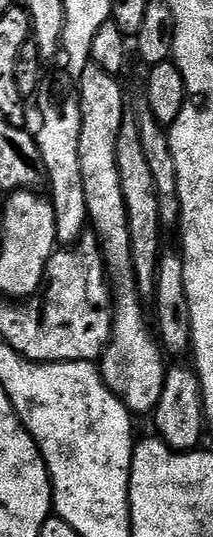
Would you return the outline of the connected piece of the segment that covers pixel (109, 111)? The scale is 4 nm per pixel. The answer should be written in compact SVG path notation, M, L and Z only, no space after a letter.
M111 20L101 25L97 36L93 39L91 48L92 64L85 67L79 80L79 102L81 103L81 184L85 186L85 207L90 228L99 239L103 248L103 262L107 268L107 280L111 282L113 290L113 323L111 324L111 338L101 358L101 372L103 381L117 399L133 415L139 413L154 414L157 403L161 399L161 391L165 383L168 366L163 365L165 354L149 324L149 317L143 314L144 298L140 297L135 284L133 257L130 254L129 226L126 218L125 200L121 195L120 178L117 165L114 161L118 132L121 131L125 108L123 108L123 89L114 77L125 63L126 40L123 33Z

